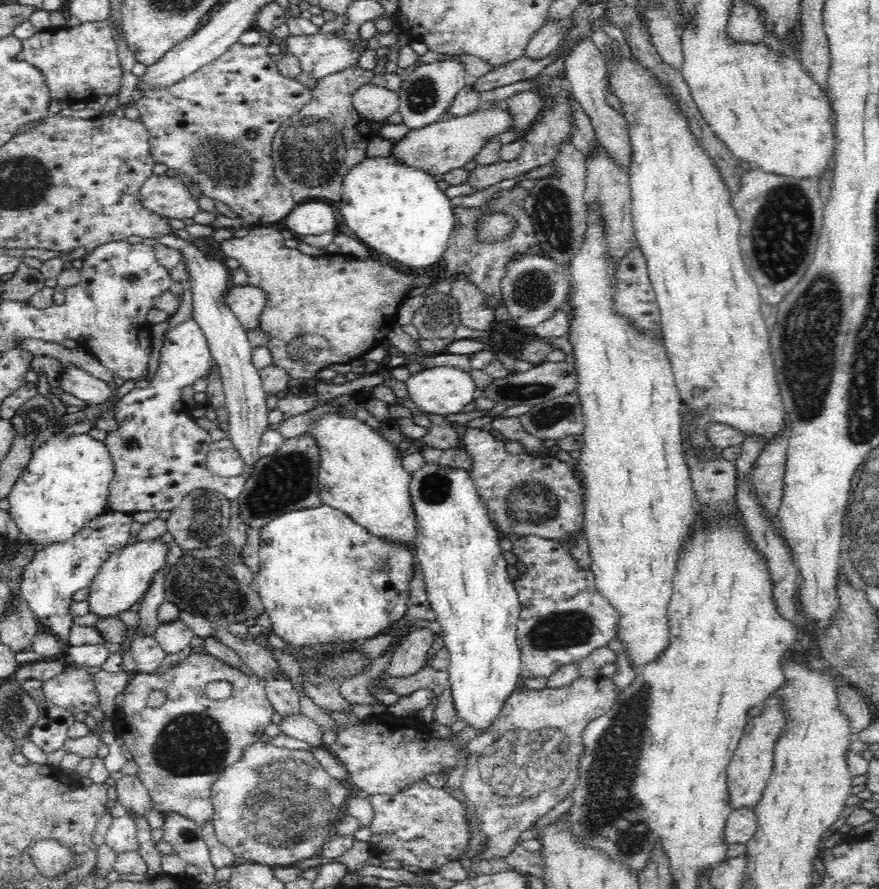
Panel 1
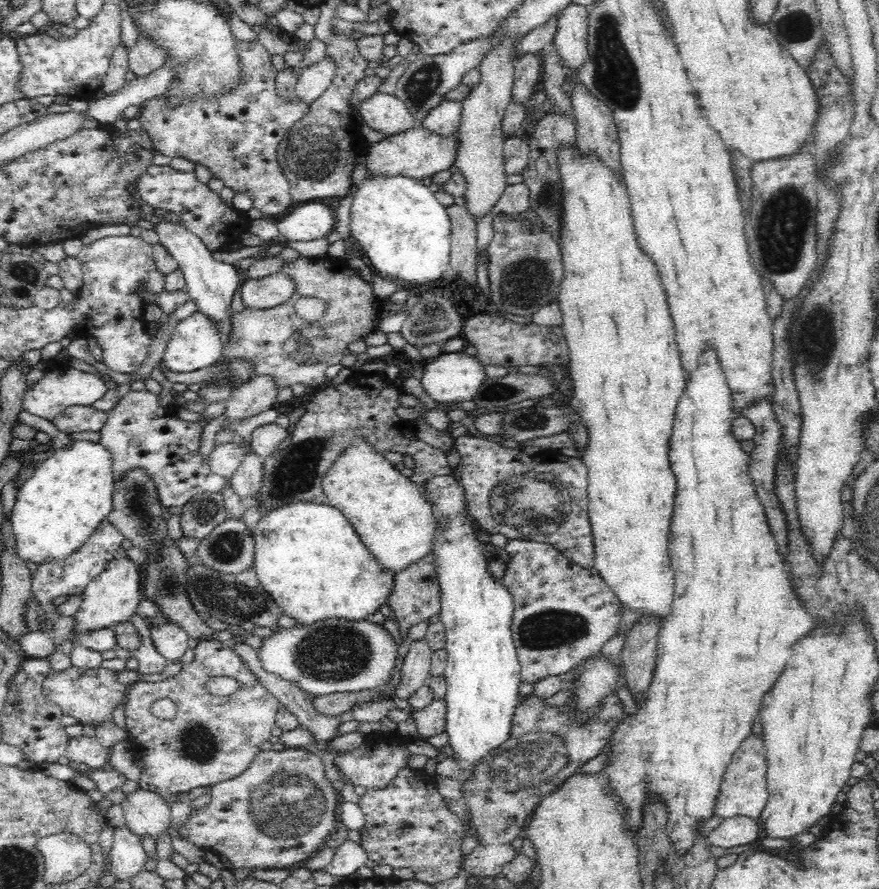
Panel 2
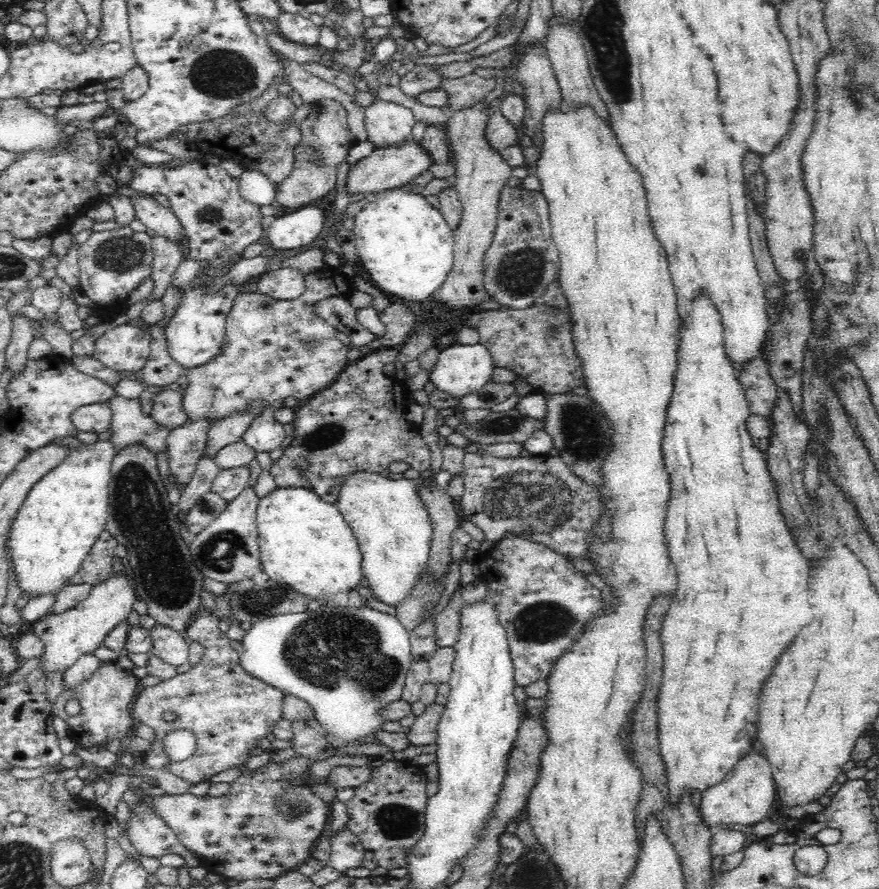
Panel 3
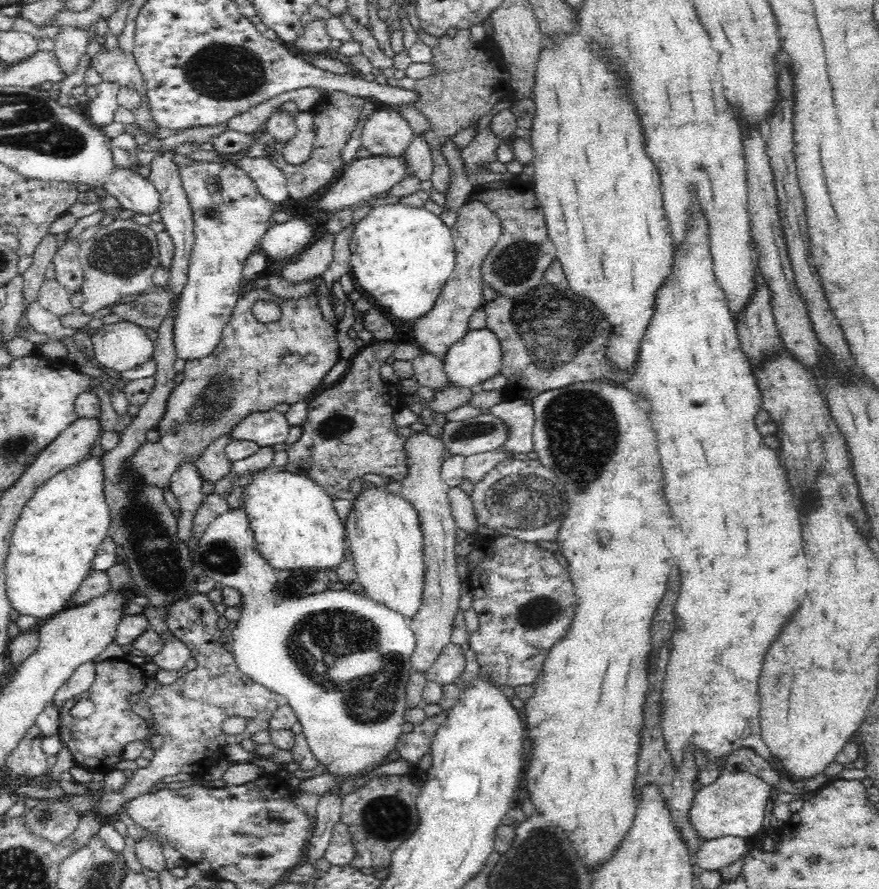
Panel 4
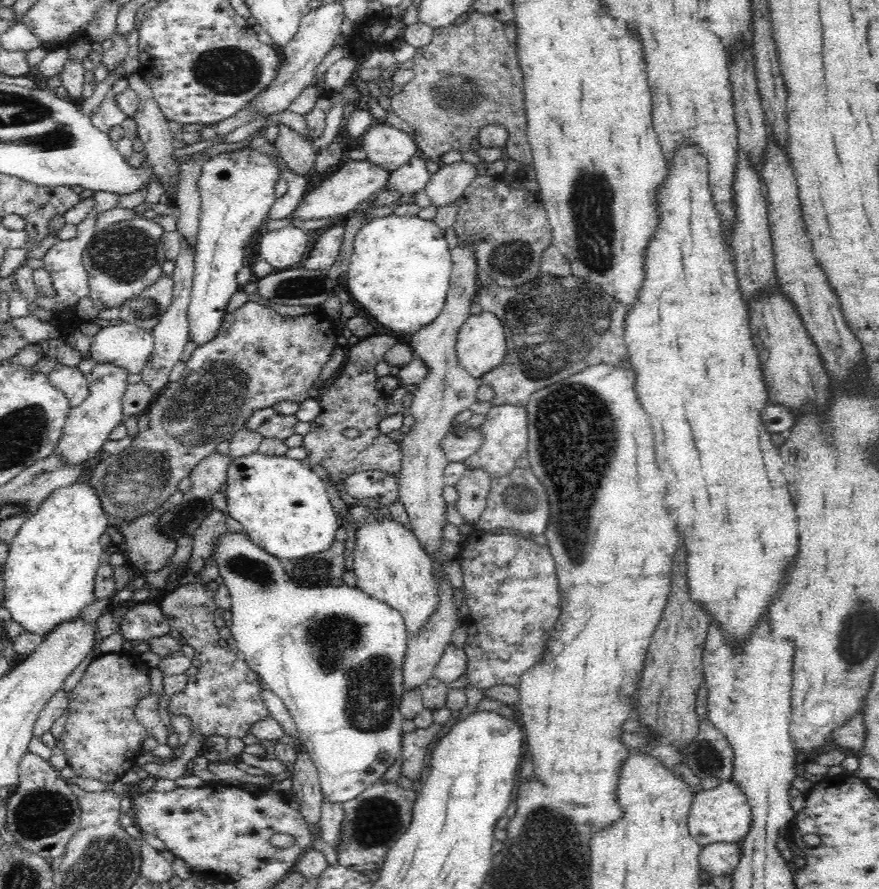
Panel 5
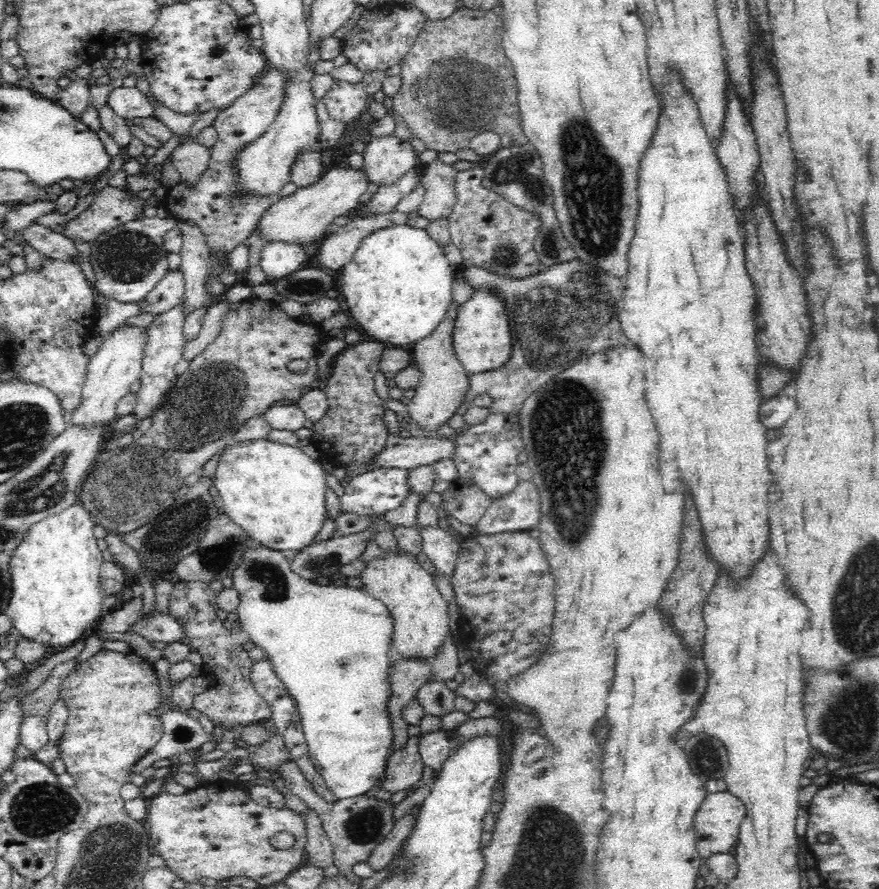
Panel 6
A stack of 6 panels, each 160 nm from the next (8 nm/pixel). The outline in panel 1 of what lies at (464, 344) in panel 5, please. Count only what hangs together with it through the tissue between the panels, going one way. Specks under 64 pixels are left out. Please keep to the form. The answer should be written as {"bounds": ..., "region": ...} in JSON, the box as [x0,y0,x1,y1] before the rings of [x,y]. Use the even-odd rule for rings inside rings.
{"bounds":[405,366,478,416],"region":[[[453,366],[422,369],[410,375],[405,383],[408,384],[408,392],[410,392],[410,398],[414,400],[414,406],[418,406],[418,410],[422,408],[424,413],[433,415],[448,416],[462,413],[464,406],[478,395],[476,384],[469,371]]]}

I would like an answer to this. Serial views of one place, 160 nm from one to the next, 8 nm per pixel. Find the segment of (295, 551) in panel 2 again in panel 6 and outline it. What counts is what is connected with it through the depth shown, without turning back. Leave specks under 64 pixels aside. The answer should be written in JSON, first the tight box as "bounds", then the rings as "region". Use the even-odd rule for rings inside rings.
{"bounds":[213,439,326,551],"region":[[[266,439],[234,442],[221,452],[213,484],[224,500],[224,514],[242,527],[256,542],[275,551],[300,550],[313,543],[324,524],[326,481],[319,460],[312,459],[302,447],[290,446]]]}

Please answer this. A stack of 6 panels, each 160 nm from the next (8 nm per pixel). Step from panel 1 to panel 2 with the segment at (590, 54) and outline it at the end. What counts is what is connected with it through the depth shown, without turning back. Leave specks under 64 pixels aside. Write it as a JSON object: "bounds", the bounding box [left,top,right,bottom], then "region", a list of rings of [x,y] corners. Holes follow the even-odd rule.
{"bounds":[553,3,588,71],"region":[[[570,3],[561,10],[553,42],[562,59],[564,68],[580,71],[587,59],[587,16],[588,7]]]}

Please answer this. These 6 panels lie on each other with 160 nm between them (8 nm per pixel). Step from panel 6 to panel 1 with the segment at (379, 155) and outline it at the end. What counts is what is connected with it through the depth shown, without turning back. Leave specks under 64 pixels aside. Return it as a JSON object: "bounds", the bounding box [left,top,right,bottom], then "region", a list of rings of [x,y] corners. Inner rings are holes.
{"bounds":[352,83,399,122],"region":[[[372,83],[362,84],[352,92],[355,109],[368,121],[382,122],[396,114],[399,108],[399,94]]]}

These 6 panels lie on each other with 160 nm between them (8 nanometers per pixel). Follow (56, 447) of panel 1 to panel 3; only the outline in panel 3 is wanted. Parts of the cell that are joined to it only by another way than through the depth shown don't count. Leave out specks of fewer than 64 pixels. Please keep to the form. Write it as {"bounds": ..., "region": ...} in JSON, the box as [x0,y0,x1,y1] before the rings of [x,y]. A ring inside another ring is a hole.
{"bounds":[9,440,116,595],"region":[[[109,440],[72,448],[56,468],[30,488],[14,518],[9,539],[16,580],[23,594],[57,595],[80,570],[94,542],[105,530],[111,462],[116,451]]]}

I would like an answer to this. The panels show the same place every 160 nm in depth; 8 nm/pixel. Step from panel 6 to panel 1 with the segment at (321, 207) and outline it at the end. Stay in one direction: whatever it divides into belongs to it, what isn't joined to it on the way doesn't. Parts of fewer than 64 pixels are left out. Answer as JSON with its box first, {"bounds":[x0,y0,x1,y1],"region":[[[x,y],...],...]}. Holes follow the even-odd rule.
{"bounds":[389,104,515,175],"region":[[[488,104],[479,107],[466,116],[456,116],[433,122],[419,129],[410,129],[403,139],[394,141],[389,156],[394,156],[400,164],[406,164],[410,168],[423,169],[424,172],[441,175],[462,168],[464,164],[473,160],[481,148],[496,135],[507,130],[515,131],[515,117],[510,109],[502,104]]]}

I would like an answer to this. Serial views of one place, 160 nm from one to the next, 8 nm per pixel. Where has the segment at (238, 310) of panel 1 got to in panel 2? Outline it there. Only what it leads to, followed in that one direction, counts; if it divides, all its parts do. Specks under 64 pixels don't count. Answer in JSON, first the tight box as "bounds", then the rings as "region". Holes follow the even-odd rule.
{"bounds":[239,271,294,310],"region":[[[282,271],[258,280],[243,280],[239,287],[246,308],[265,310],[283,304],[294,294],[294,282]]]}

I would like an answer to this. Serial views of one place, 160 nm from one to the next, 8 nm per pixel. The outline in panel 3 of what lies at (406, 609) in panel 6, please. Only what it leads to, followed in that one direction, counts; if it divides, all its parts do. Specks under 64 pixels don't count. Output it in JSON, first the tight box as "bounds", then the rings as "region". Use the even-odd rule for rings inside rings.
{"bounds":[335,469,433,607],"region":[[[357,469],[344,478],[344,484],[340,486],[340,496],[335,503],[356,537],[362,554],[361,569],[367,580],[367,586],[370,586],[377,600],[394,607],[404,602],[408,594],[414,590],[431,551],[433,526],[431,516],[417,492],[418,482],[419,478],[392,480],[380,474],[370,474],[368,469]]]}

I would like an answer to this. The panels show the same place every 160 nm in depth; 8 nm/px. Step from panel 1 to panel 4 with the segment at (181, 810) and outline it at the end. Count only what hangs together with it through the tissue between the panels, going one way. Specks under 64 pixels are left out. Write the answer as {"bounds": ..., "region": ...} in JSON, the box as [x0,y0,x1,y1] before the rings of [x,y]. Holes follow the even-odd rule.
{"bounds":[94,591,288,818],"region":[[[198,591],[193,592],[182,600],[173,602],[163,613],[164,621],[167,624],[170,635],[181,640],[191,650],[192,656],[197,661],[197,667],[182,675],[176,682],[172,684],[157,686],[152,694],[152,698],[147,700],[152,714],[154,714],[154,726],[152,730],[155,733],[162,734],[163,744],[154,752],[154,757],[150,760],[150,766],[146,768],[138,768],[132,778],[124,784],[120,792],[112,792],[112,794],[104,794],[98,799],[98,806],[94,812],[98,817],[103,818],[106,815],[117,814],[117,811],[124,807],[134,797],[141,796],[141,794],[150,793],[152,787],[161,786],[161,780],[167,776],[174,776],[180,772],[186,774],[202,774],[202,778],[212,769],[214,764],[222,761],[222,748],[226,744],[238,744],[246,738],[250,738],[255,732],[260,730],[269,730],[269,720],[272,718],[274,711],[284,704],[287,704],[288,699],[285,696],[276,694],[268,690],[265,686],[250,680],[237,665],[232,652],[226,651],[223,644],[220,643],[220,636],[222,630],[216,625],[218,620],[218,612],[214,607],[214,603],[208,599],[206,593]],[[230,716],[242,716],[246,718],[247,726],[240,734],[224,734],[222,732],[222,724],[226,718]]]}

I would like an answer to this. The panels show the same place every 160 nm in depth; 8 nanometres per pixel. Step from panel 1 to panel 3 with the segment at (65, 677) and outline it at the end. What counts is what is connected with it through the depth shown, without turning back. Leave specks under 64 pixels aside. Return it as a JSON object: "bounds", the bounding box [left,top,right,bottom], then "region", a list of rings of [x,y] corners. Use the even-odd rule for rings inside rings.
{"bounds":[53,661,140,746],"region":[[[102,661],[100,668],[97,668],[88,680],[80,682],[74,692],[66,693],[62,688],[53,705],[53,714],[68,724],[67,737],[76,745],[104,746],[110,738],[123,739],[127,742],[131,738],[132,728],[137,724],[132,718],[130,704],[136,698],[139,689],[140,684],[136,675],[124,670],[116,662]],[[69,697],[80,702],[80,712],[75,716],[64,711],[66,699]]]}

